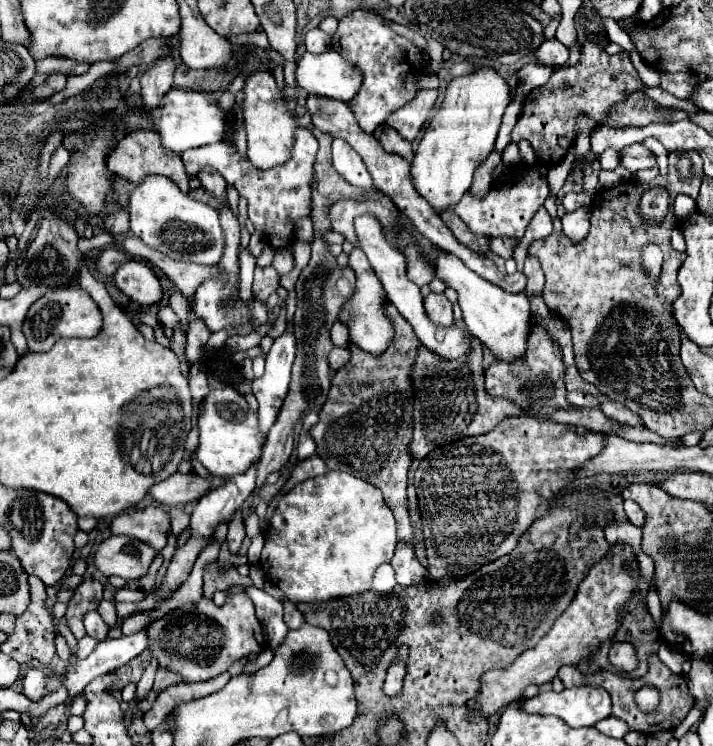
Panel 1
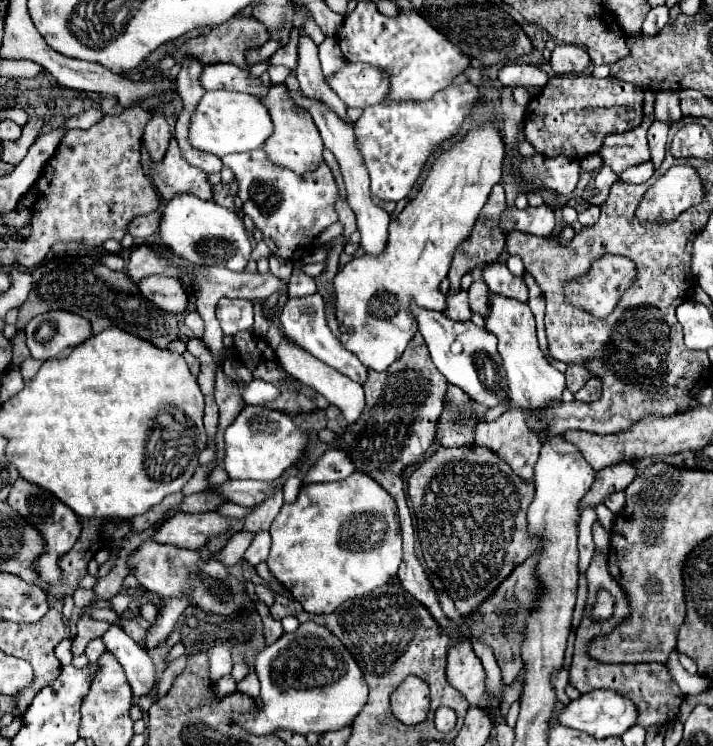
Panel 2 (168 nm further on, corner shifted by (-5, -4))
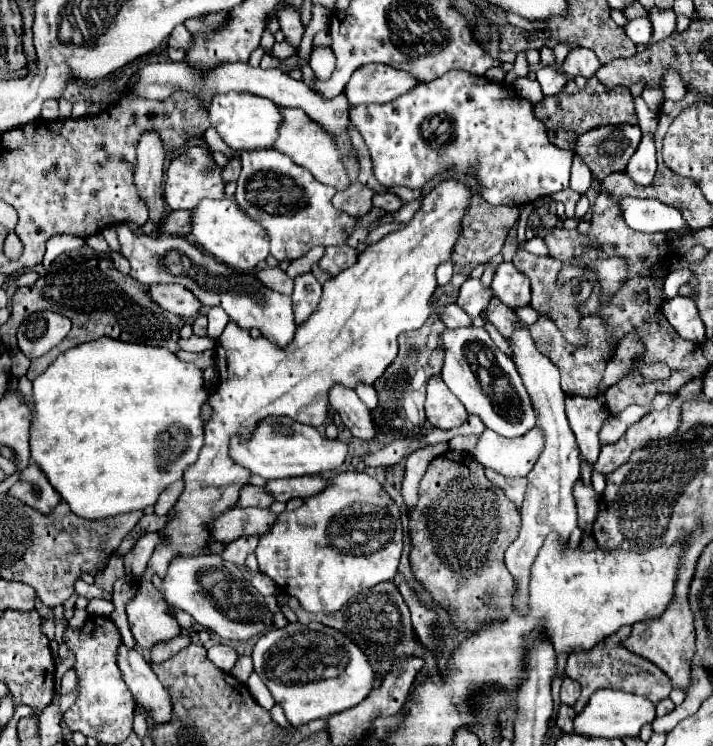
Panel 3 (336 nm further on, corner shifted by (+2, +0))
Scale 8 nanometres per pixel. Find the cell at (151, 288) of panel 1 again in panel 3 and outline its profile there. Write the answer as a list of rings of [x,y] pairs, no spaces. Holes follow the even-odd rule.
[[[152,285],[150,295],[162,309],[180,315],[184,319],[198,315],[202,307],[202,303],[194,297],[194,293],[182,285]]]

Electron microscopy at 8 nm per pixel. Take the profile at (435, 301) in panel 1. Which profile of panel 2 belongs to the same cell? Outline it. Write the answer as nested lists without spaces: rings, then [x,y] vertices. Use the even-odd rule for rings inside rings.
[[[459,291],[457,295],[447,295],[447,307],[443,311],[445,317],[453,321],[467,321],[471,317],[471,309],[467,303],[467,293]]]

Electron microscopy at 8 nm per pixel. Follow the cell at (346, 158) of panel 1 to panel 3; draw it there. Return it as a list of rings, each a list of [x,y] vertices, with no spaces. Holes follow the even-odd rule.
[[[448,71],[446,75],[430,81],[430,83],[420,83],[418,87],[414,87],[410,93],[390,101],[390,103],[384,103],[384,105],[358,105],[358,107],[351,107],[349,110],[349,118],[354,127],[360,131],[360,135],[364,137],[368,149],[370,149],[370,155],[372,155],[372,165],[374,165],[374,175],[376,179],[384,185],[384,187],[394,187],[394,185],[404,185],[404,187],[412,187],[412,189],[418,189],[418,187],[424,187],[430,179],[434,179],[436,175],[442,175],[444,171],[452,169],[456,171],[458,175],[470,175],[478,181],[478,195],[490,203],[490,205],[514,205],[514,207],[522,207],[526,203],[534,203],[536,199],[540,197],[550,197],[562,189],[568,187],[568,181],[570,181],[570,165],[572,165],[572,157],[574,153],[572,151],[562,151],[558,149],[556,145],[552,145],[548,141],[548,135],[546,135],[546,127],[544,123],[534,115],[534,105],[520,97],[518,93],[510,93],[508,87],[502,87],[494,81],[488,81],[486,77],[476,77],[472,73],[466,73],[466,71]],[[428,119],[428,139],[422,137],[422,123]]]

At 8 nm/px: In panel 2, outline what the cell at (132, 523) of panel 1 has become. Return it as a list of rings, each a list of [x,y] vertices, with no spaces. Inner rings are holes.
[[[215,511],[195,515],[175,513],[165,519],[161,527],[157,527],[157,535],[153,535],[153,541],[169,543],[181,549],[197,549],[205,545],[209,537],[225,533],[227,529],[233,529],[235,533],[241,531],[241,519],[227,519]]]

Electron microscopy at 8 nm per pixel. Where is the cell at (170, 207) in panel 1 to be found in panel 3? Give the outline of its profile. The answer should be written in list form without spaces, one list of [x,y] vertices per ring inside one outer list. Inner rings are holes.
[[[204,199],[196,209],[192,209],[192,233],[188,237],[202,251],[214,255],[220,263],[226,263],[240,271],[254,269],[260,261],[266,261],[270,253],[270,241],[266,229],[250,219],[232,199]]]

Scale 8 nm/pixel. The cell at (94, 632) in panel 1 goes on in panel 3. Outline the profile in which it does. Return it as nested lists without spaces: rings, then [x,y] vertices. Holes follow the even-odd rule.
[[[122,645],[118,649],[118,665],[136,703],[152,717],[156,725],[168,723],[172,719],[170,693],[158,681],[146,659],[136,649]]]

